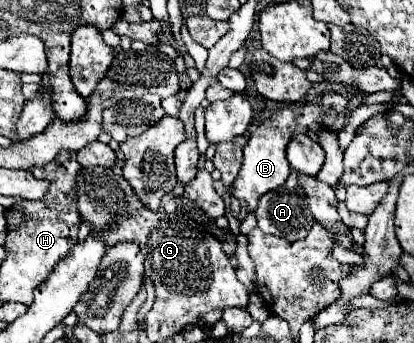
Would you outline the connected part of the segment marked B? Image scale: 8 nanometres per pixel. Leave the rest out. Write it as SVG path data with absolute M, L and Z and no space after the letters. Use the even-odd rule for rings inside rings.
M325 93L319 101L311 103L311 105L287 105L283 109L277 109L271 119L263 121L249 137L247 145L245 145L245 157L243 157L243 165L239 169L239 175L235 179L235 183L231 185L231 195L237 201L245 201L247 211L255 211L257 209L257 201L261 199L261 195L265 195L267 191L273 191L277 187L281 187L289 173L291 167L287 163L285 157L285 147L291 141L291 135L295 133L317 133L317 129L321 125L325 127L335 127L335 129L343 129L345 123L349 121L349 115L345 111L347 99L339 93Z

